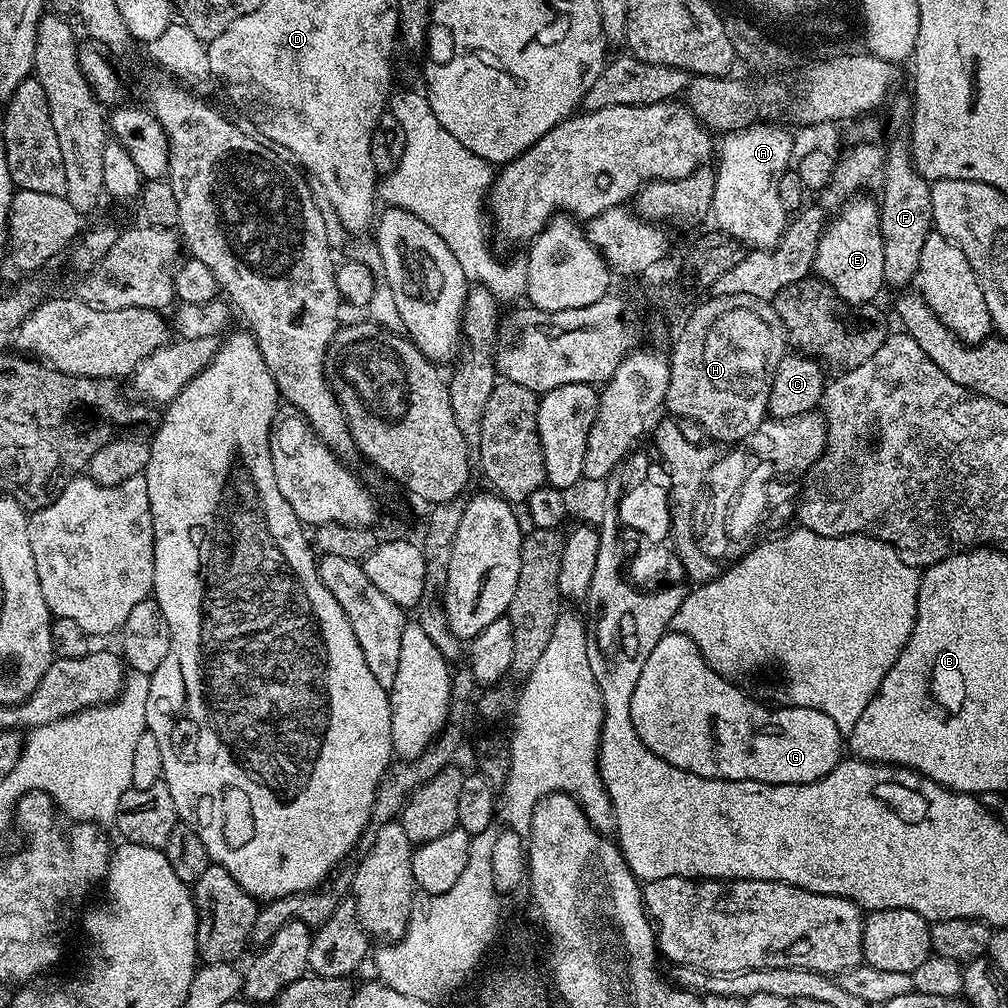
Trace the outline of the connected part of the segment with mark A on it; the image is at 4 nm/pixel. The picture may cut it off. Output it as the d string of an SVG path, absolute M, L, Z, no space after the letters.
M759 122L749 123L747 127L740 128L736 131L723 133L718 140L718 160L720 156L720 165L715 165L716 185L713 188L713 200L711 208L711 219L716 219L715 227L721 232L725 232L730 238L734 238L739 244L743 244L748 250L771 250L776 247L776 243L782 238L784 229L790 223L790 213L782 206L782 201L778 198L778 182L782 178L782 174L789 171L790 165L794 160L794 152L792 156L792 136L784 128L779 128L776 124L758 124Z

